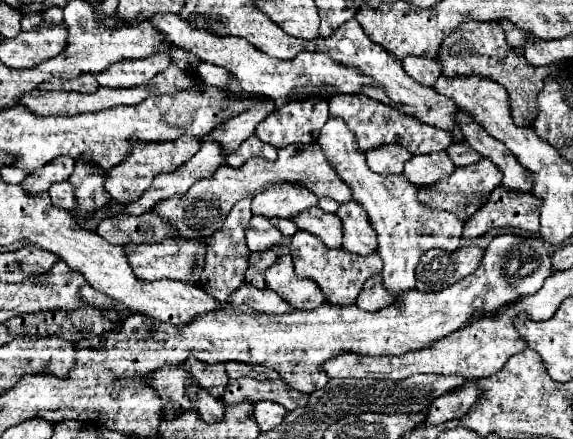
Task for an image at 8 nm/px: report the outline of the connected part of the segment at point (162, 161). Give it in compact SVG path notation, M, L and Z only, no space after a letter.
M182 136L178 140L168 140L168 142L136 142L130 152L126 154L124 162L120 162L118 166L112 166L108 170L108 178L106 178L106 192L112 196L112 200L118 202L130 202L134 198L138 198L138 194L142 194L154 174L158 172L166 172L166 170L174 170L178 168L182 162L188 162L196 152L198 152L198 138L190 138L190 136Z

